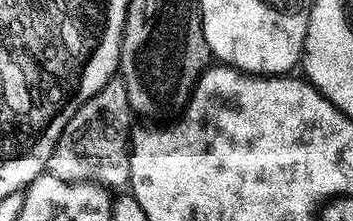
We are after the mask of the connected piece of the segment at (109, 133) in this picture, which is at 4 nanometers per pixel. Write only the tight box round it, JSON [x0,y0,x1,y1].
[46,81,129,188]

